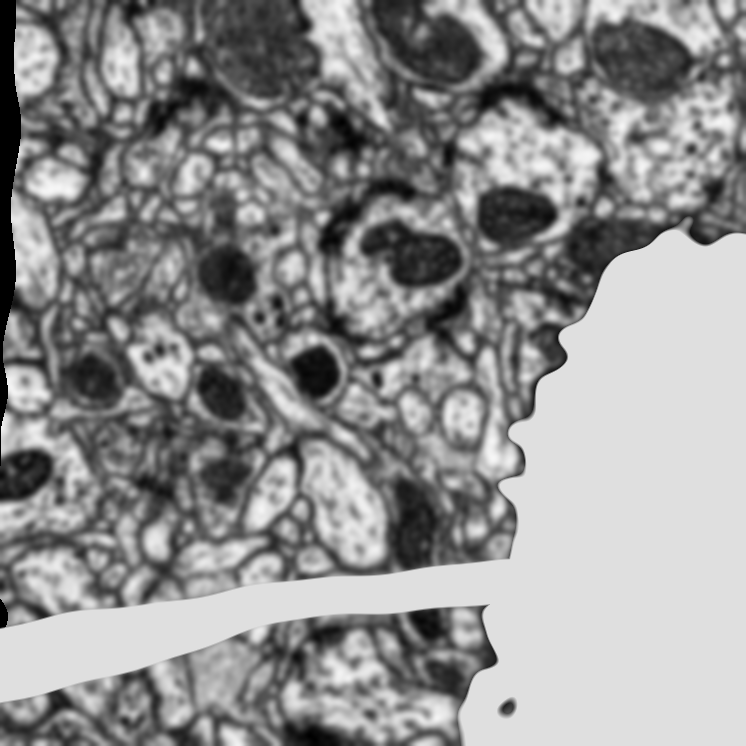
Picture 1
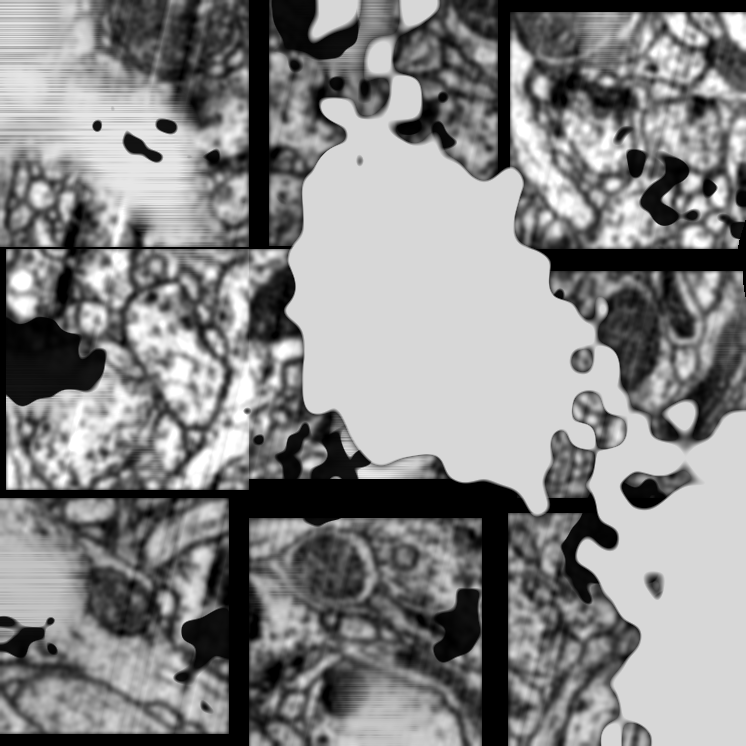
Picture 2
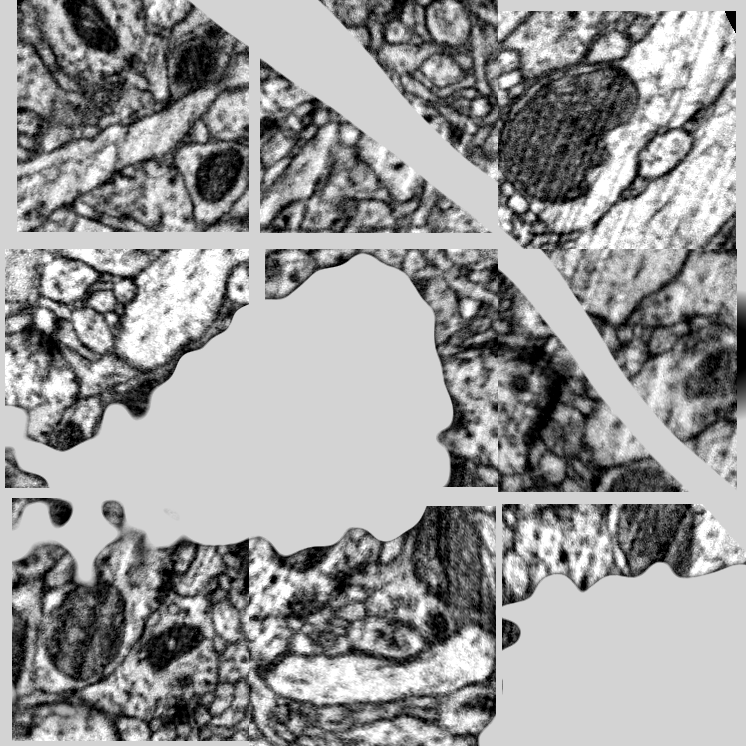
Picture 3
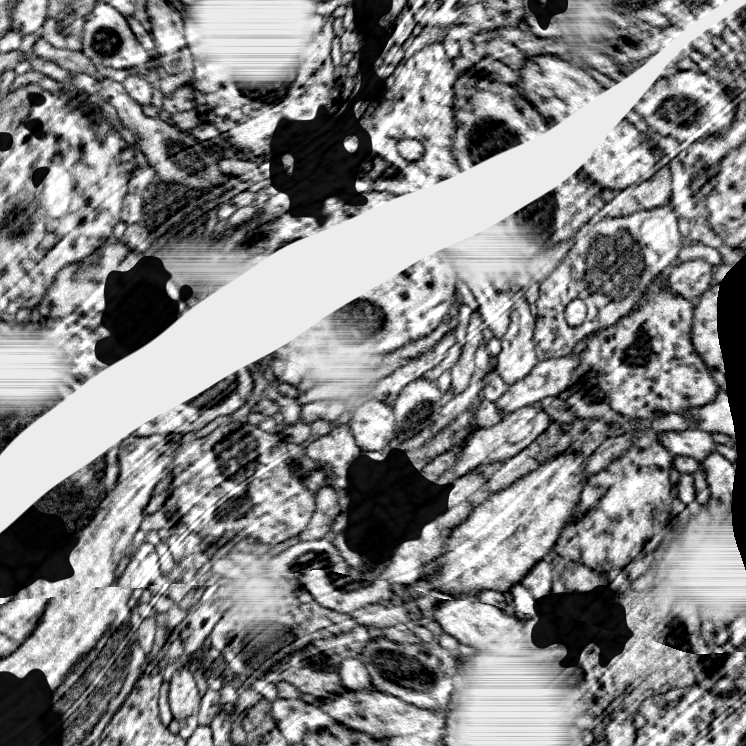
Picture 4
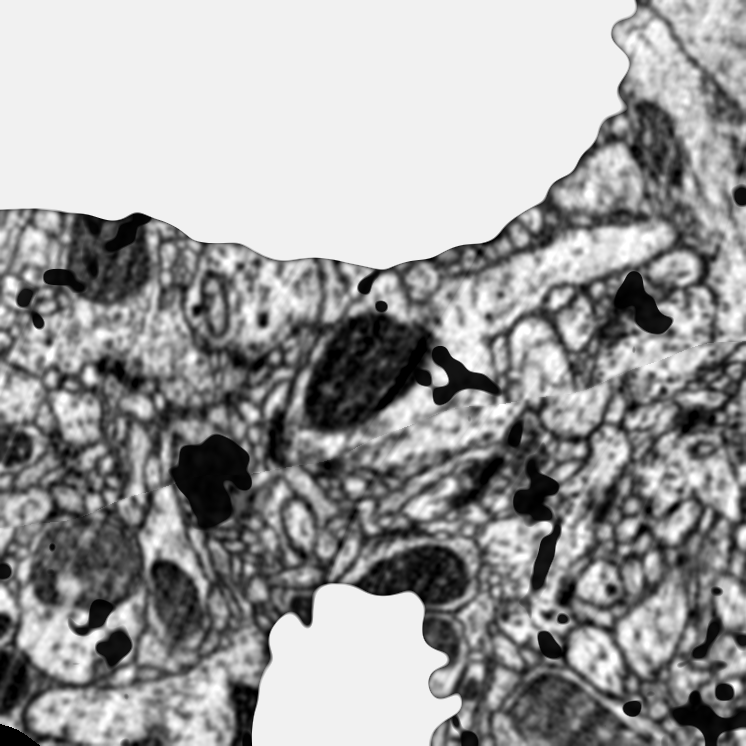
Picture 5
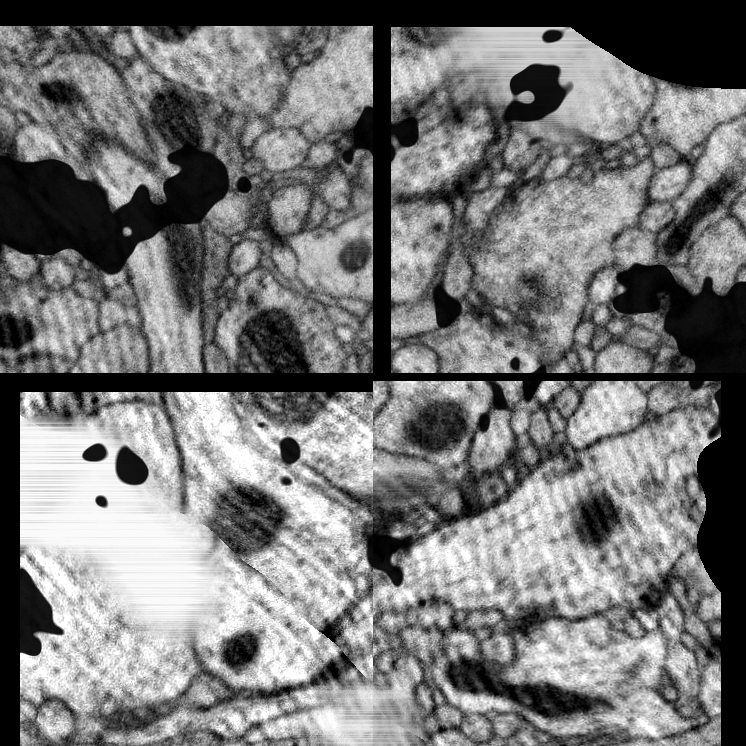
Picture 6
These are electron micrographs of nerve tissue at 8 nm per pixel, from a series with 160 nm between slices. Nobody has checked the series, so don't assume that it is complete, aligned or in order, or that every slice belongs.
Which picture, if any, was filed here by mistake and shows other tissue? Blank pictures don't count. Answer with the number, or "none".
6

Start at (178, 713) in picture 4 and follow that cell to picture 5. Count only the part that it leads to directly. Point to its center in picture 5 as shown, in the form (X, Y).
(598, 585)

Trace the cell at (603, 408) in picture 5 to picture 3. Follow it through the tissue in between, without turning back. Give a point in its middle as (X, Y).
(177, 293)

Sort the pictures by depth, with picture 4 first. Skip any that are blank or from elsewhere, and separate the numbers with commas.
4, 1, 3, 2, 5

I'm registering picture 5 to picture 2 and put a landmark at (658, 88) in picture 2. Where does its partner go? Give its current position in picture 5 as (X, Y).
(9, 452)

